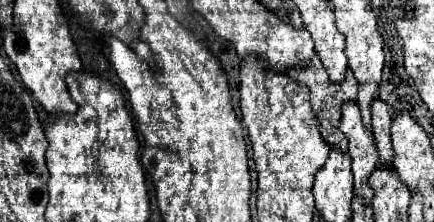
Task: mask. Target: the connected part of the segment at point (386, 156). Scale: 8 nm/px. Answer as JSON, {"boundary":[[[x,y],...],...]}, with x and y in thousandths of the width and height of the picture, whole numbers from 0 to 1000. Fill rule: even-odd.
{"boundary":[[[864,446],[859,455],[859,608],[864,608],[864,662],[873,680],[873,725],[878,743],[896,752],[906,716],[906,653],[901,653],[901,491],[887,455]]]}

